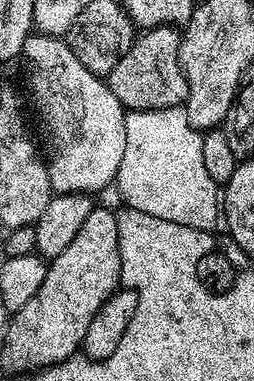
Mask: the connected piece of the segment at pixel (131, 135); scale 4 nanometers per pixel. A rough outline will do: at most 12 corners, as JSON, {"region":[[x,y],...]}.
{"region":[[187,108],[131,110],[125,206],[213,230],[220,191]]}

